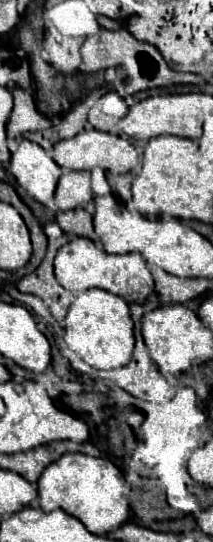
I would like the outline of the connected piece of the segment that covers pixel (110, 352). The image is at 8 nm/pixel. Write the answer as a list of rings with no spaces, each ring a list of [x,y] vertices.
[[[100,288],[78,292],[64,322],[66,322],[64,340],[68,348],[76,352],[86,364],[98,370],[112,370],[128,362],[134,348],[134,336],[128,314],[128,302],[124,298]]]

